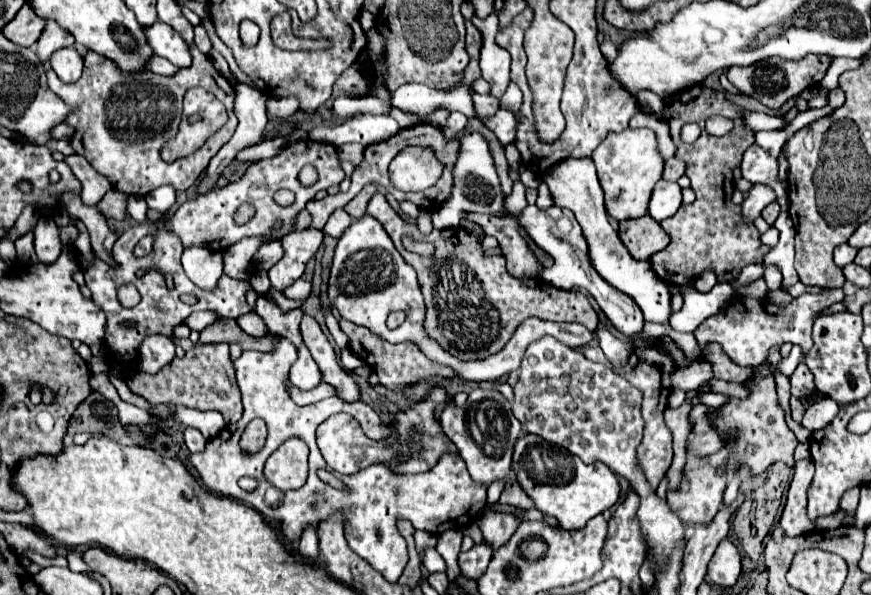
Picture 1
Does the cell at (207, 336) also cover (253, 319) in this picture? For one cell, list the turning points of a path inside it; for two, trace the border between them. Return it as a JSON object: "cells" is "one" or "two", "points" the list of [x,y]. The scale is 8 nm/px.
{"cells":"two","points":[[236,319],[237,324],[239,325],[239,328],[241,328],[241,330],[244,330],[247,334],[250,334],[254,338],[264,338]]}

